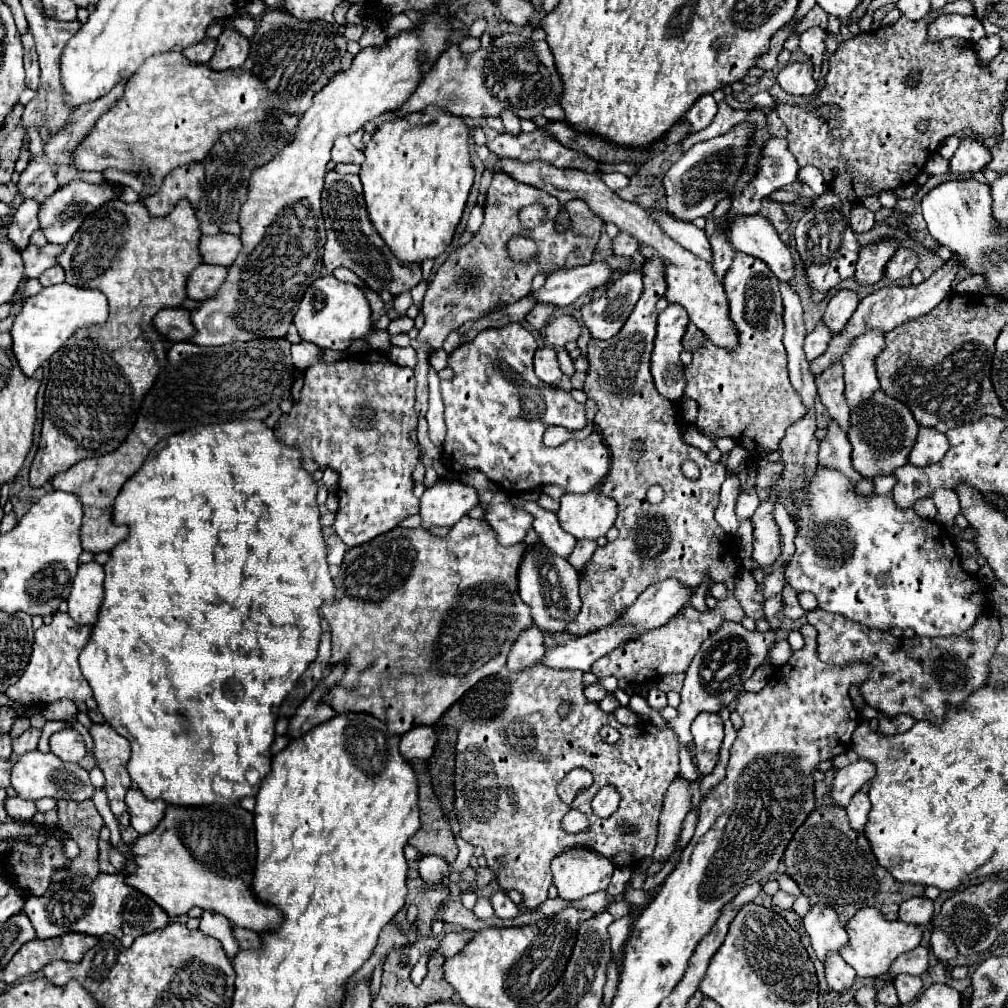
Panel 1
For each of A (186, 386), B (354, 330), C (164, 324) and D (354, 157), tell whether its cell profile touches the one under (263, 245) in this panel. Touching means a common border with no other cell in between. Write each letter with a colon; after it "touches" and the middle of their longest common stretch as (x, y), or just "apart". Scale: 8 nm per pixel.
A: touches (234, 341)
B: touches (303, 296)
C: touches (192, 324)
D: touches (333, 143)

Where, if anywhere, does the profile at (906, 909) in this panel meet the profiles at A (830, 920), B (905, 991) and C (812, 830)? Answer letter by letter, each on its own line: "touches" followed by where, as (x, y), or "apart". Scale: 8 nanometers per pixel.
A: apart
B: apart
C: touches (904, 901)

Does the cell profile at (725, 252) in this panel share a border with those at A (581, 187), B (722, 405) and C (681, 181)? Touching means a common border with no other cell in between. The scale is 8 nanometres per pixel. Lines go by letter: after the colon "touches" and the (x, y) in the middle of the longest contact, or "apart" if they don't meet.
A: touches (715, 273)
B: touches (729, 266)
C: apart

